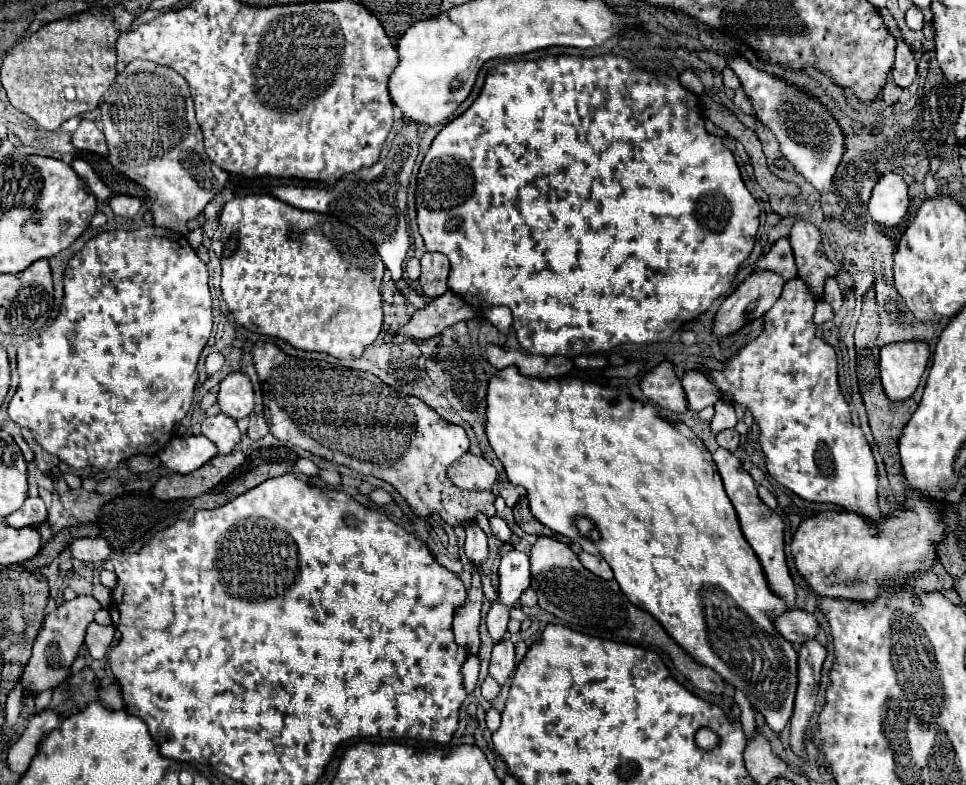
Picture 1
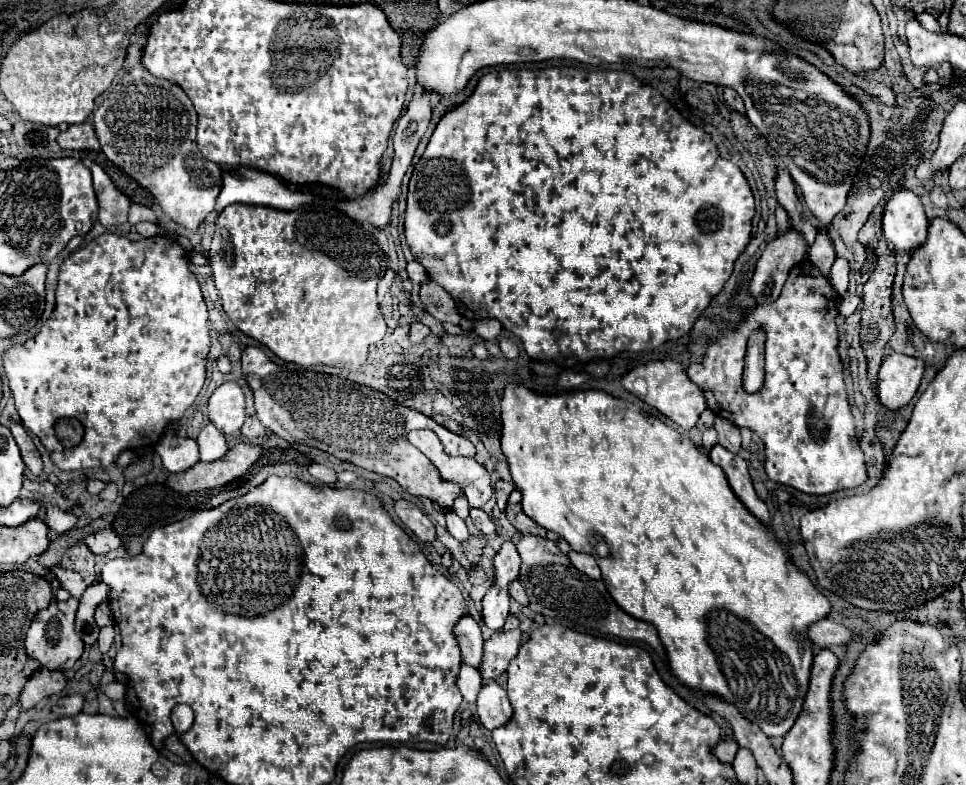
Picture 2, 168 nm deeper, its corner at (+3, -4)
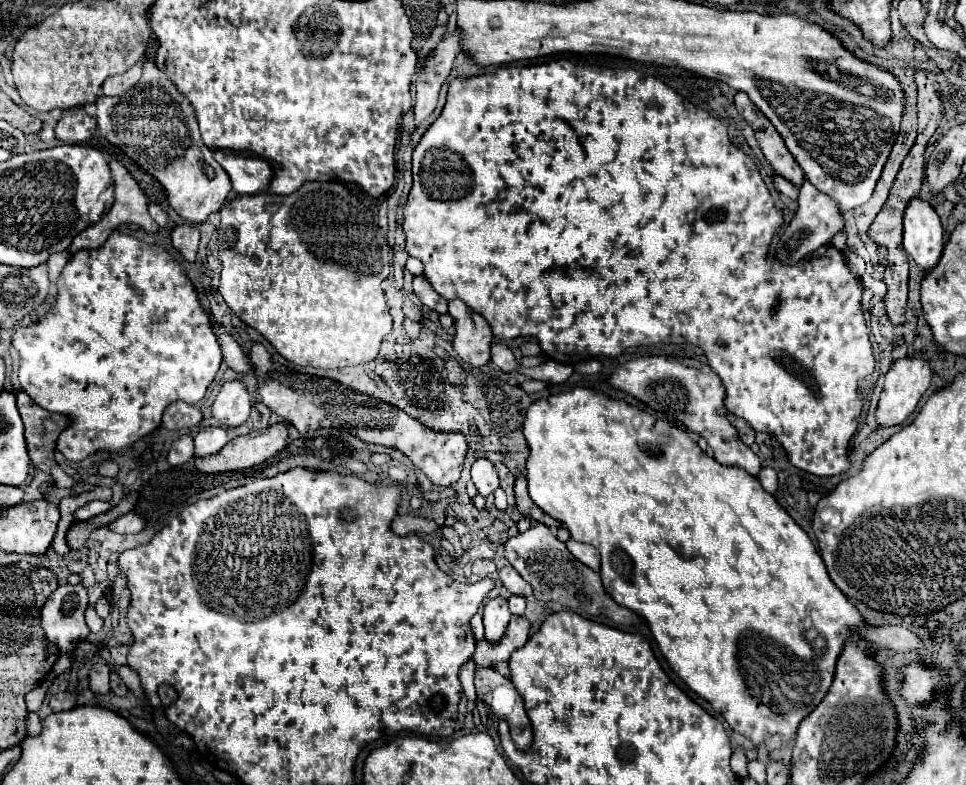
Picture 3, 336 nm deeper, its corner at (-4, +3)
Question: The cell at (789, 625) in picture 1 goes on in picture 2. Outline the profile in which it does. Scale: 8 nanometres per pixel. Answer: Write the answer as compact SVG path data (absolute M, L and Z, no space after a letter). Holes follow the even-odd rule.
M826 618L808 628L808 636L814 642L816 648L828 648L828 646L844 646L854 640L854 632L842 624L836 624L834 620Z

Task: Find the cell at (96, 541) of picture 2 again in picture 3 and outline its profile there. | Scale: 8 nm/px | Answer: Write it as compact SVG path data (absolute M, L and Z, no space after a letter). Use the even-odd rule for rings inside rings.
M127 513L127 515L121 515L119 519L115 519L113 523L109 523L109 529L113 533L139 533L143 529L143 519L137 517L135 513Z

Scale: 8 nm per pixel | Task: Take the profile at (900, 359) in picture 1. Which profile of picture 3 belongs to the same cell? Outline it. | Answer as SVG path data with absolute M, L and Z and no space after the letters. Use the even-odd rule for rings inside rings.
M903 357L893 361L885 375L883 391L877 405L881 427L903 423L917 407L921 395L931 383L931 367L925 359Z

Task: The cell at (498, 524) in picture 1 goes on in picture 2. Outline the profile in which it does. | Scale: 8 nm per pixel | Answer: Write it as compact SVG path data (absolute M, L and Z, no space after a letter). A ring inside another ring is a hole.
M470 508L470 518L474 522L474 526L482 532L482 534L496 534L496 526L492 522L492 518L484 512L484 510L478 510L478 508Z

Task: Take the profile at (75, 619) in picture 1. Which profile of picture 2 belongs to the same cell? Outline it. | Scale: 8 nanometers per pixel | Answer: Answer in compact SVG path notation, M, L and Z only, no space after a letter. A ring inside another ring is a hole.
M68 598L64 602L54 600L48 608L40 610L34 616L34 620L26 632L26 652L28 652L28 656L36 658L42 664L42 668L68 670L82 656L84 642L80 640L80 636L74 630L76 608L78 608L78 598Z

